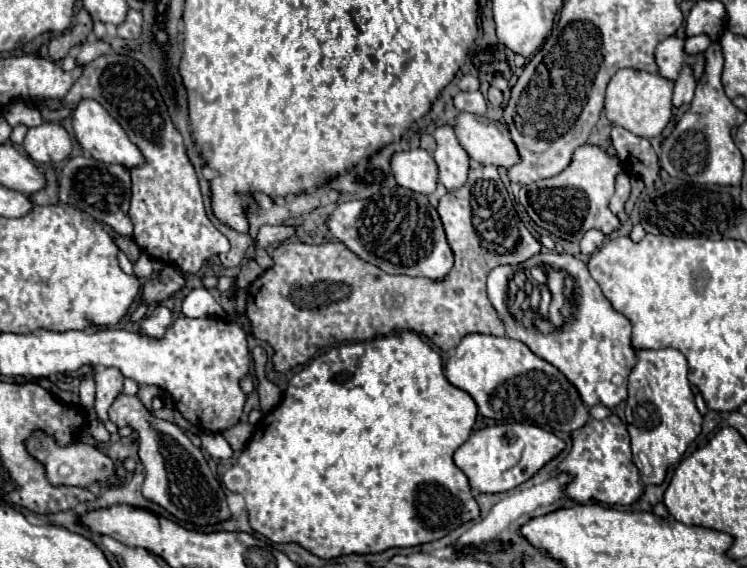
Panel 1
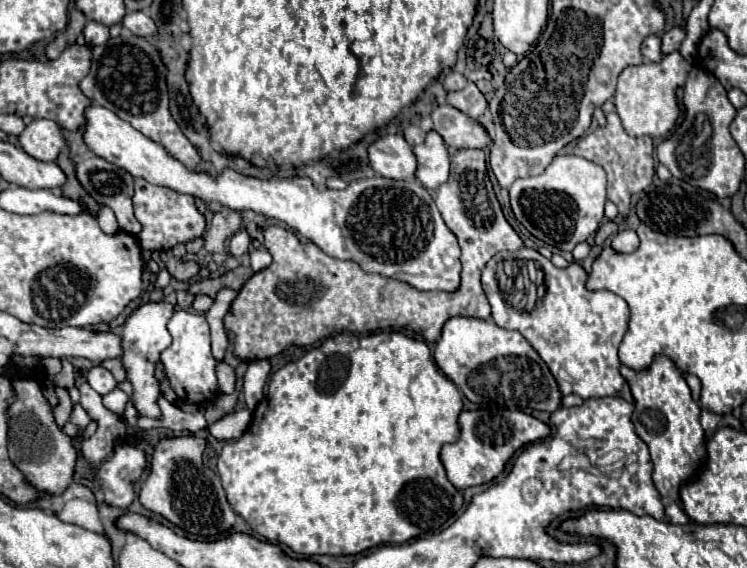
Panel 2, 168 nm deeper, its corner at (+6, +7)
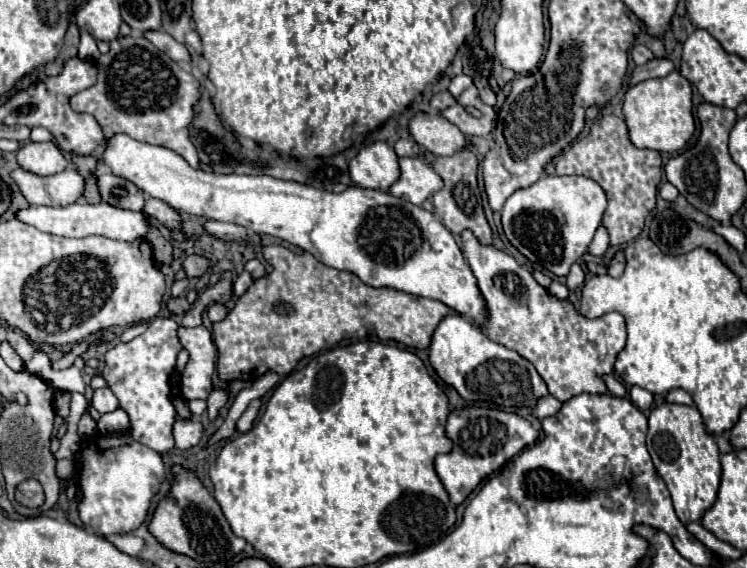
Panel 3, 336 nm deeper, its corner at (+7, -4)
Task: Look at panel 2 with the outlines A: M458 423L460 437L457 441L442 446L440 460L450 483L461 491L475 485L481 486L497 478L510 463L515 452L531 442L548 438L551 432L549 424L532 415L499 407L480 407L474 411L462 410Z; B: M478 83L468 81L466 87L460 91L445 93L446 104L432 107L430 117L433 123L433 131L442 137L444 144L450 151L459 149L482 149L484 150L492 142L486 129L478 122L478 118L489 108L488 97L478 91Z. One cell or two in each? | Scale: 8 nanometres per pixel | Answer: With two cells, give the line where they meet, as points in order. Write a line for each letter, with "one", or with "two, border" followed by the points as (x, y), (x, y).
A: one
B: two, border (446, 103), (462, 110), (477, 120)

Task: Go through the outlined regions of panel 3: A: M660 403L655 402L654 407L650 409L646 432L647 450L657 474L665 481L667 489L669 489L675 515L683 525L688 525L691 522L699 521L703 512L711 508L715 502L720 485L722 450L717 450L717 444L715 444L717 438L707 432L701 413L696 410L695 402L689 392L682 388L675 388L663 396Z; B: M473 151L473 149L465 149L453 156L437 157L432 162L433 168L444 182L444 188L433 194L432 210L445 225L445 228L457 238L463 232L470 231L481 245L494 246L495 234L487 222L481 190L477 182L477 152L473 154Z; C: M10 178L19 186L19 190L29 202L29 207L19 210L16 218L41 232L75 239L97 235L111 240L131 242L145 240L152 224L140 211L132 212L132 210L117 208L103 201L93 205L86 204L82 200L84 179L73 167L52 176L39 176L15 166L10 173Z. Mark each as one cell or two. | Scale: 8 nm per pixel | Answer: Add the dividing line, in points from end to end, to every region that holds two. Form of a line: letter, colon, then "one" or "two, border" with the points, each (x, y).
A: two, border (661, 399), (678, 403), (695, 407)
B: one
C: two, border (81, 200), (61, 206), (29, 205)

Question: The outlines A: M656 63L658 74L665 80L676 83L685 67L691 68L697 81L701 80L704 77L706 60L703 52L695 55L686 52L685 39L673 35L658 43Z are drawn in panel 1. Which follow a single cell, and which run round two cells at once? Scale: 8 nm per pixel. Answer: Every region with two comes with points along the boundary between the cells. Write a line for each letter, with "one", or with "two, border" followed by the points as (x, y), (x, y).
A: one

